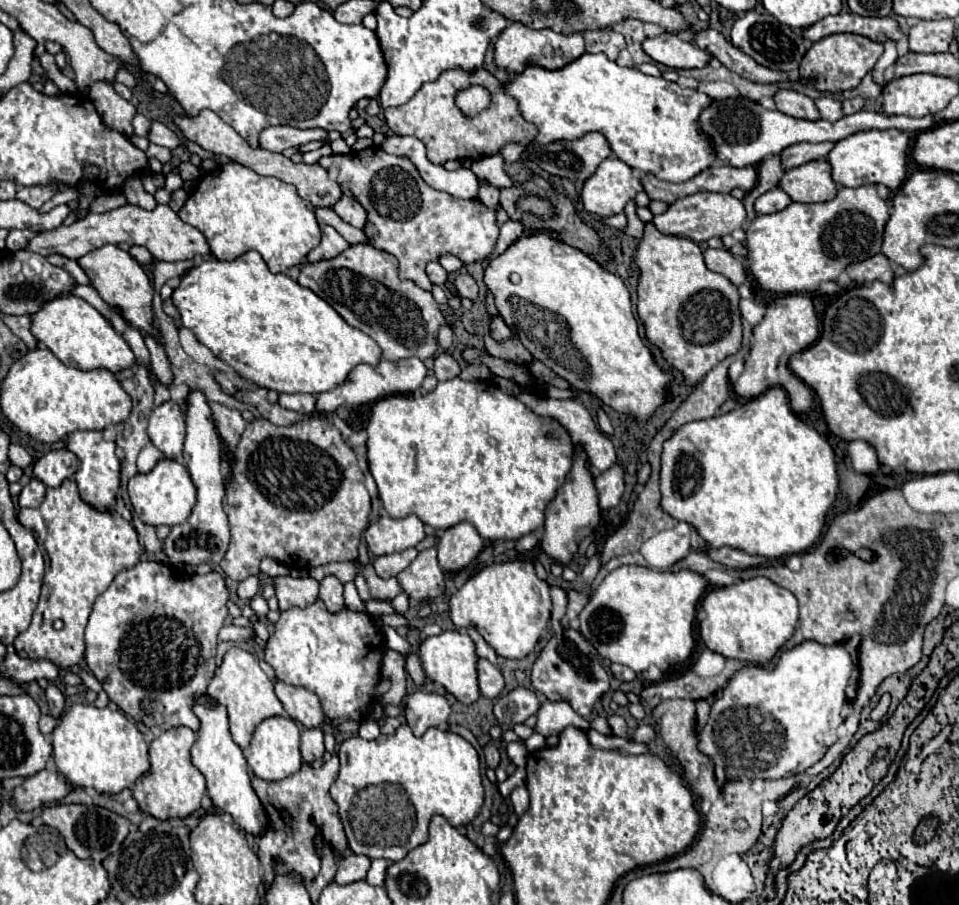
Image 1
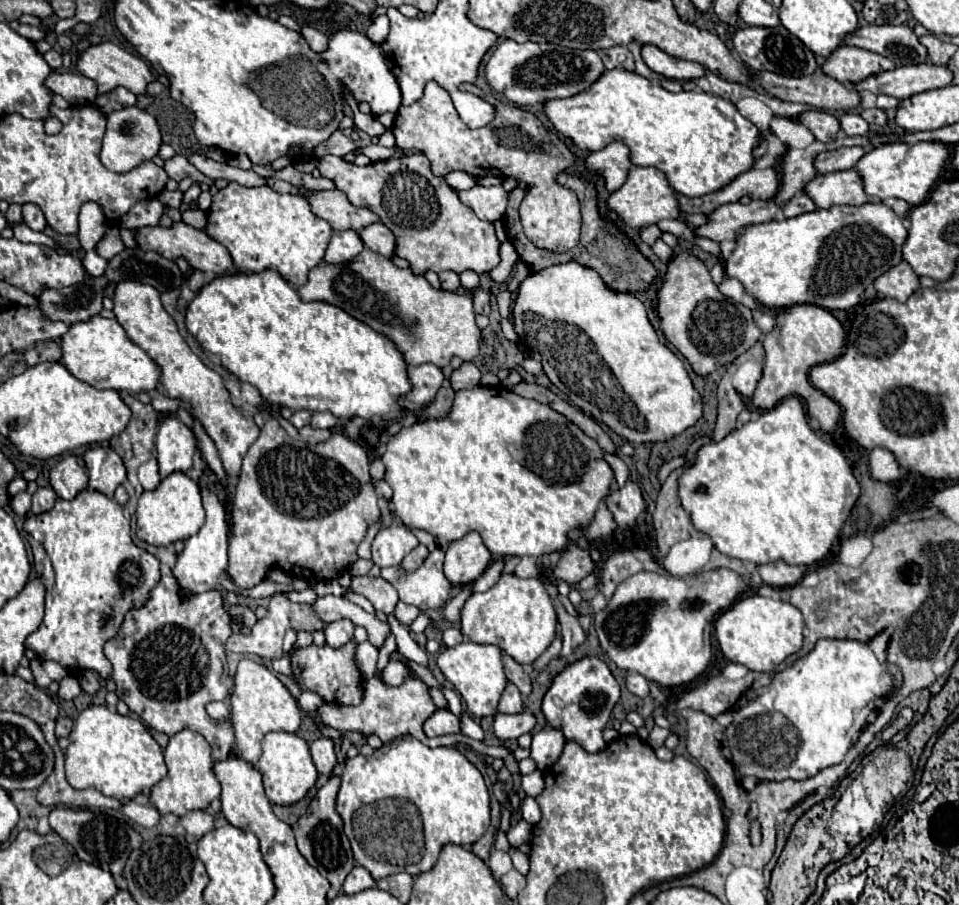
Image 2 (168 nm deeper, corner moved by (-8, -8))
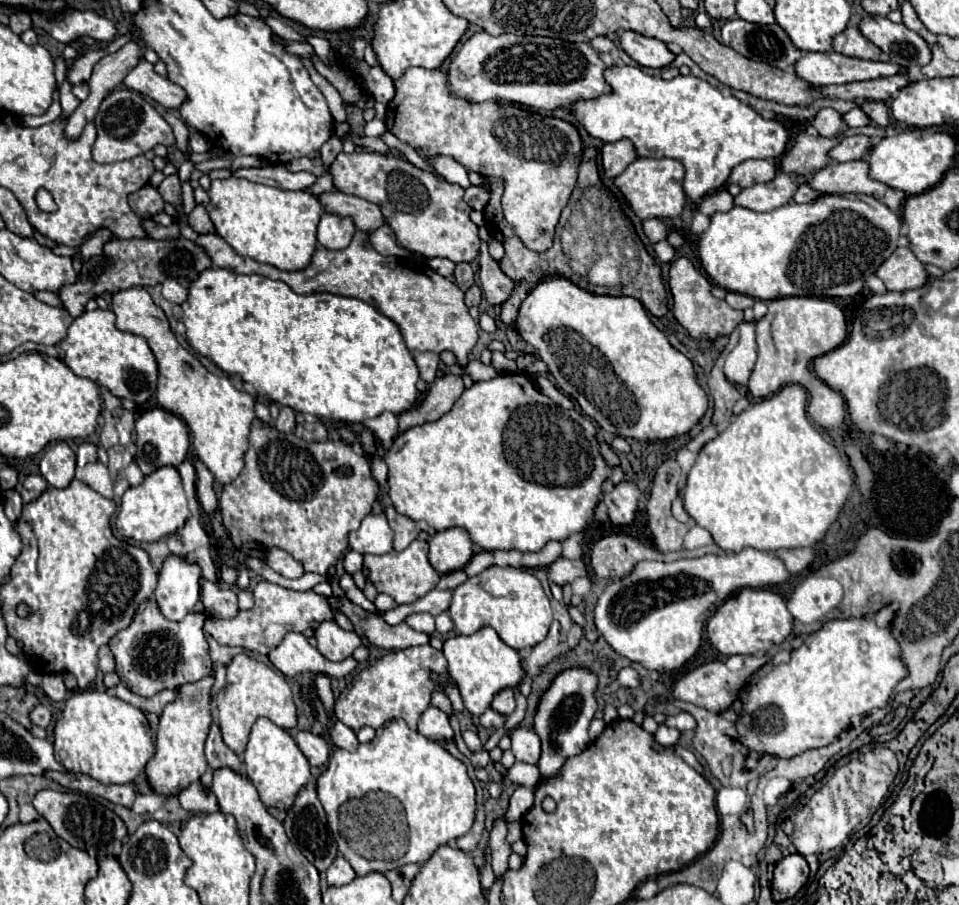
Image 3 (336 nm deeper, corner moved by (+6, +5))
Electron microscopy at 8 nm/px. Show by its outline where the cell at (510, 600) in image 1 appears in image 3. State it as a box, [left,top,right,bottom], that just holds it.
[448,566,552,650]

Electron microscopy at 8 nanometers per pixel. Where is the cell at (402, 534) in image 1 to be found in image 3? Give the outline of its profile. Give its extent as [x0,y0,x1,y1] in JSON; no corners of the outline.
[350,514,392,554]

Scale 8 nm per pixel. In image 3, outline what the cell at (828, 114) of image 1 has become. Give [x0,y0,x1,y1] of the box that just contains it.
[844,106,870,128]

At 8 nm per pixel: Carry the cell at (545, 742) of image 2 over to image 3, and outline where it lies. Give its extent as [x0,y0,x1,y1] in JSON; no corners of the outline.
[510,728,540,764]

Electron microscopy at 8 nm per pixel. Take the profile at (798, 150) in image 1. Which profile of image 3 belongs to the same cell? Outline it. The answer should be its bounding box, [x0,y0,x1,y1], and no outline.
[830,136,872,162]

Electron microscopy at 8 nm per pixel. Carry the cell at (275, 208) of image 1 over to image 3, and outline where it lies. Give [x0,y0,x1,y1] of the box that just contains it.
[206,178,322,270]

